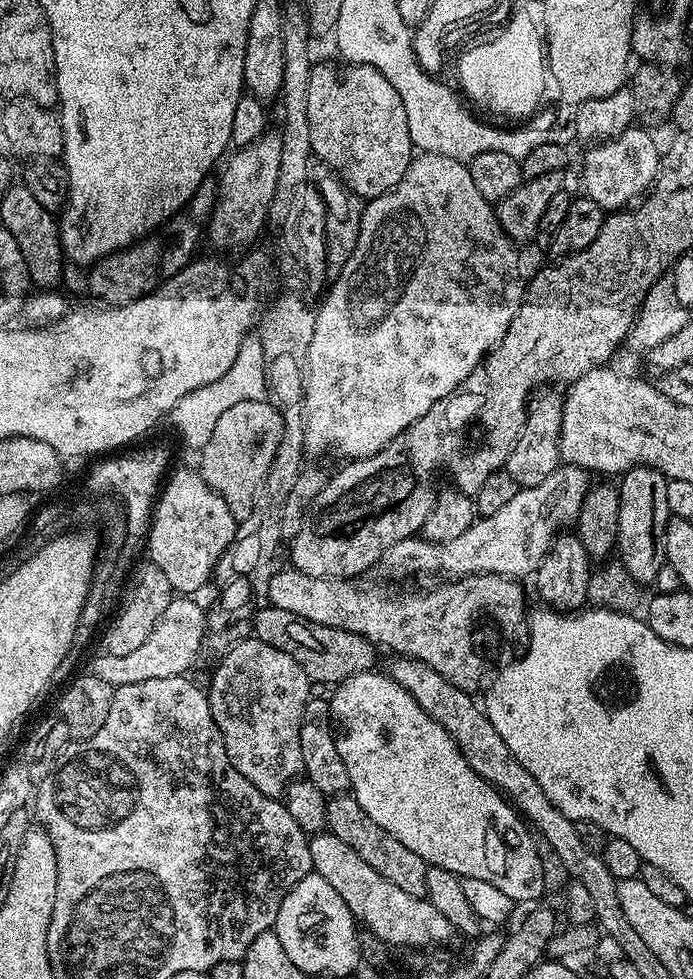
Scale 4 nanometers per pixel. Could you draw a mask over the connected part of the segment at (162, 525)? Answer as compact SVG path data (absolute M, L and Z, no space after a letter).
M180 468L174 472L165 479L152 509L152 525L148 527L146 556L148 552L147 559L150 563L158 566L162 574L166 574L173 593L196 594L208 579L210 581L213 579L218 558L222 558L226 546L230 546L238 521L236 516L230 514L226 502L222 502L217 492L202 479L199 471L192 469L191 472L188 468Z

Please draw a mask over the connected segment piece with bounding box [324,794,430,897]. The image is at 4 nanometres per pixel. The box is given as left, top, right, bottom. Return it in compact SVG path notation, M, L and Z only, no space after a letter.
M329 796L324 823L327 831L342 838L342 842L353 848L358 858L366 862L366 866L374 866L374 870L378 870L378 874L386 878L386 882L394 882L394 886L398 886L398 890L406 890L406 894L426 897L426 874L430 866L422 858L418 858L414 850L402 846L402 842L398 842L394 834L386 834L386 830L382 830L382 826L378 826L378 822L374 822L374 818L370 818L370 814L362 810L362 806L358 806L355 796Z

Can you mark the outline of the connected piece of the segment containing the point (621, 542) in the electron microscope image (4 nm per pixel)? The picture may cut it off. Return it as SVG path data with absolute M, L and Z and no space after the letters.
M631 468L619 477L618 487L618 538L616 552L622 565L641 586L651 585L658 578L658 570L666 563L664 559L664 531L670 519L666 506L668 477L656 468Z

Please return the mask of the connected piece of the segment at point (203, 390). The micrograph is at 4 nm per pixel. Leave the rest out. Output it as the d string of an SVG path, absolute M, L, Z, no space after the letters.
M254 334L245 336L233 365L220 378L186 394L174 406L170 414L170 421L176 427L178 435L184 439L184 444L193 450L203 448L204 443L210 438L218 418L230 410L230 406L238 406L238 402L250 402L251 400L263 400L264 391L264 355L260 339Z

